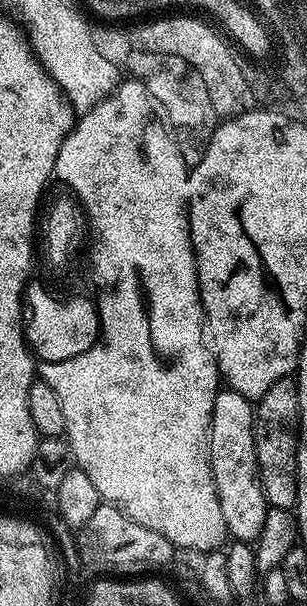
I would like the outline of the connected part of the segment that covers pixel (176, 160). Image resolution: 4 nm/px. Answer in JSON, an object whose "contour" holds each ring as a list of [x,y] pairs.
{"contour":[[[132,77],[126,80],[126,83],[125,80],[118,82],[117,87],[103,102],[84,112],[74,122],[73,132],[63,141],[57,158],[61,175],[77,187],[81,195],[85,195],[85,203],[88,203],[90,215],[96,223],[93,228],[96,244],[92,251],[92,261],[96,270],[96,281],[101,289],[100,315],[105,315],[105,339],[101,339],[103,347],[89,351],[89,355],[81,355],[81,359],[73,359],[69,363],[51,365],[42,362],[39,367],[39,379],[40,382],[51,385],[51,389],[55,389],[59,396],[59,405],[65,410],[64,438],[69,440],[69,448],[73,450],[76,466],[80,467],[83,473],[87,473],[87,477],[91,477],[91,482],[94,483],[95,489],[99,489],[102,500],[118,507],[127,517],[139,521],[139,525],[147,525],[147,529],[163,533],[163,537],[167,537],[167,541],[171,541],[174,548],[186,547],[189,551],[208,553],[218,550],[226,542],[227,532],[223,521],[223,509],[219,509],[219,493],[215,489],[209,460],[209,426],[219,390],[219,372],[217,360],[207,342],[205,316],[201,310],[201,290],[197,280],[197,258],[193,252],[189,232],[190,168],[185,165],[170,128],[163,122],[158,103],[148,91],[148,85]]]}

